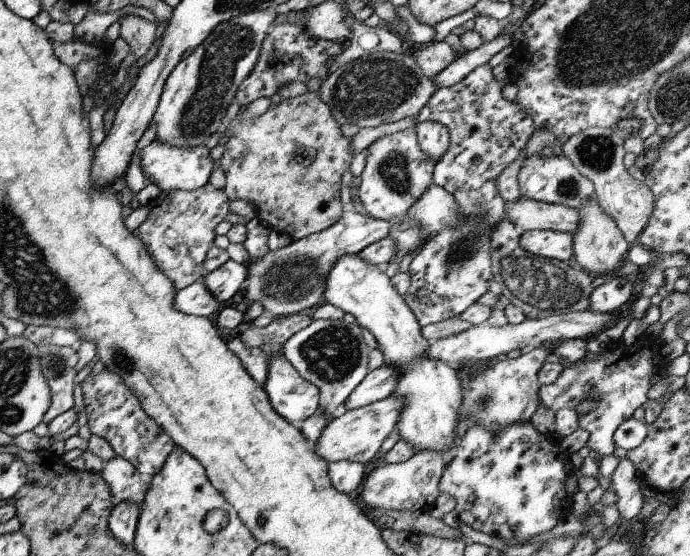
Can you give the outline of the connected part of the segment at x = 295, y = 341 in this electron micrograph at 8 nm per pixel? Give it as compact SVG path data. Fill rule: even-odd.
M312 320L306 328L293 334L281 345L283 357L293 369L310 384L318 389L318 408L314 415L301 422L301 434L313 447L321 430L326 426L327 416L332 418L353 388L365 378L367 373L368 347L363 342L361 328L354 322L345 324L340 320Z

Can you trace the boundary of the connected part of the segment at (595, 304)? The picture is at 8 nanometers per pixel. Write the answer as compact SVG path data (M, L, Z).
M613 277L591 292L587 310L603 312L603 314L611 313L612 310L627 302L632 288L631 278Z

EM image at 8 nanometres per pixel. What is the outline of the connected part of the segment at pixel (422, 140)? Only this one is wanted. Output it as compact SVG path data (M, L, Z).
M419 122L414 126L417 146L421 150L421 154L425 154L431 160L437 162L441 156L447 152L449 146L449 138L447 128L443 124L437 122Z

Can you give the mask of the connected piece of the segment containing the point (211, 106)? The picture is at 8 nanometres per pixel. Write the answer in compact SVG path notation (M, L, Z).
M255 10L225 20L209 32L189 56L180 59L163 84L159 103L149 122L155 125L155 140L173 148L195 148L213 133L223 132L225 112L235 98L235 90L249 76L259 60L261 44L273 27L275 12Z

